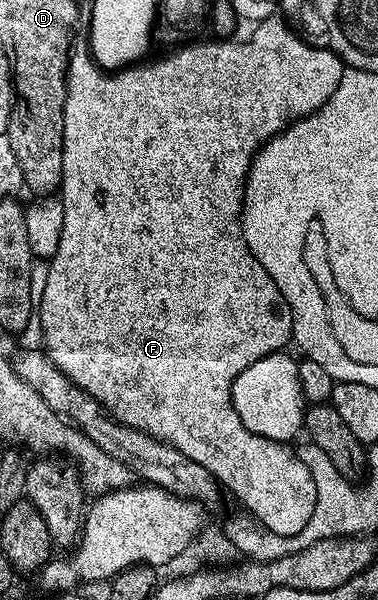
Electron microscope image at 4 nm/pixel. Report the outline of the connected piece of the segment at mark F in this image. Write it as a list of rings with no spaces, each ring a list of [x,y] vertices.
[[[280,19],[262,20],[261,23],[253,29],[252,36],[250,36],[245,43],[232,43],[234,41],[213,42],[214,43],[192,43],[189,47],[180,47],[177,51],[172,51],[169,55],[164,55],[161,59],[154,60],[153,63],[140,61],[133,66],[123,67],[120,70],[104,70],[89,54],[87,38],[80,37],[75,40],[72,53],[68,56],[68,92],[66,93],[66,105],[64,106],[64,156],[62,157],[64,180],[60,182],[59,189],[59,194],[62,196],[64,205],[62,233],[61,240],[58,242],[57,252],[54,253],[48,263],[46,289],[42,289],[42,297],[38,301],[38,325],[44,334],[42,347],[48,356],[48,360],[58,369],[62,369],[62,373],[66,373],[66,377],[70,377],[70,381],[74,381],[74,385],[78,385],[78,389],[84,390],[90,397],[100,402],[117,421],[130,425],[134,429],[138,429],[147,435],[153,435],[158,441],[169,443],[171,447],[178,449],[178,453],[186,453],[186,457],[190,457],[190,461],[198,461],[198,465],[205,467],[227,490],[228,487],[232,490],[233,497],[244,506],[241,508],[243,508],[247,514],[251,515],[264,530],[275,535],[297,535],[298,533],[302,533],[302,529],[306,529],[306,525],[310,521],[310,517],[316,508],[316,486],[314,485],[312,468],[301,461],[299,454],[297,454],[295,450],[291,451],[290,448],[292,447],[289,446],[287,442],[268,440],[264,436],[258,436],[254,434],[254,432],[251,432],[239,419],[239,413],[235,411],[231,399],[231,389],[234,385],[235,378],[238,377],[247,366],[252,365],[260,358],[287,348],[292,338],[292,314],[290,313],[290,305],[286,305],[282,293],[278,293],[278,285],[274,285],[270,273],[266,273],[266,269],[262,269],[262,265],[254,257],[254,253],[250,253],[250,249],[242,237],[240,213],[244,210],[244,180],[248,178],[248,170],[252,164],[252,158],[254,158],[257,151],[259,151],[268,140],[275,137],[279,131],[284,131],[289,125],[296,122],[297,119],[304,119],[306,116],[318,110],[322,105],[326,105],[326,101],[334,93],[334,89],[338,89],[338,81],[342,81],[342,73],[346,69],[346,64],[335,51],[329,49],[327,46],[311,47],[306,40],[299,39]]]

